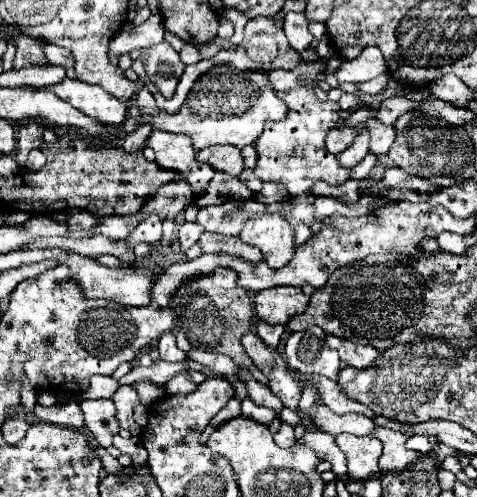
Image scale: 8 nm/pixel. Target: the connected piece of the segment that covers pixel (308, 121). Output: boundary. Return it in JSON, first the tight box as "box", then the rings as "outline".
{"box":[256,62,350,226],"outline":[[[300,62],[294,70],[270,70],[268,78],[274,86],[274,92],[288,108],[287,116],[279,122],[266,122],[262,136],[256,140],[258,164],[256,176],[262,182],[278,182],[286,188],[290,200],[295,201],[295,207],[290,213],[289,223],[296,226],[303,223],[311,226],[314,223],[314,201],[312,194],[314,182],[322,180],[328,184],[342,184],[350,178],[348,170],[342,168],[334,154],[326,150],[326,134],[332,124],[340,121],[338,112],[341,110],[336,102],[323,101],[314,94],[316,76],[324,74],[324,62]]]}

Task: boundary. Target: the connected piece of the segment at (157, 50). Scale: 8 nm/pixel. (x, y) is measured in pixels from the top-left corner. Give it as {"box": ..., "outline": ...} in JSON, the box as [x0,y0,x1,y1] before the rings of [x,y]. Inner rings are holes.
{"box":[130,42,184,98],"outline":[[[160,42],[142,50],[132,50],[130,58],[140,60],[144,64],[146,76],[154,82],[154,86],[164,98],[174,96],[176,84],[184,72],[184,64],[178,52],[168,42]]]}

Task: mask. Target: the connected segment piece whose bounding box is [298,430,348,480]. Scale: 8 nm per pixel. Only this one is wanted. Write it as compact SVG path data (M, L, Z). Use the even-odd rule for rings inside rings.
M306 430L304 436L298 440L298 444L304 444L312 450L316 450L318 456L322 456L322 460L330 462L332 464L332 472L338 476L338 478L348 478L348 472L346 472L346 458L344 454L340 452L340 448L336 446L334 438L330 434L324 434L324 432L314 432L314 430Z

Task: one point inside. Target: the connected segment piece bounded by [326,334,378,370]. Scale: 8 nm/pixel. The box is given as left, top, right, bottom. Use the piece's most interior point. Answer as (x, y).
(360, 357)

